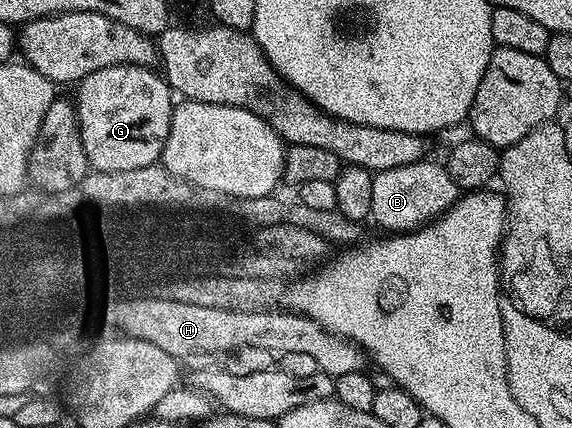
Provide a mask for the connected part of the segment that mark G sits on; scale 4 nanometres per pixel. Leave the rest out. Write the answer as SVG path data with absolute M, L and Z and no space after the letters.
M136 64L105 66L105 70L97 70L79 81L74 92L73 103L79 119L81 142L85 146L88 165L94 171L141 170L141 166L160 163L165 138L169 138L173 93L158 71Z

